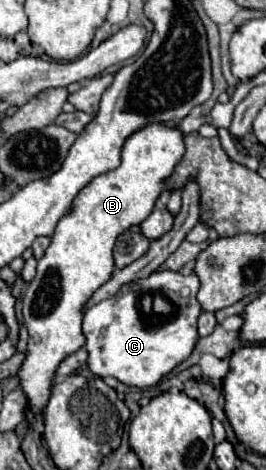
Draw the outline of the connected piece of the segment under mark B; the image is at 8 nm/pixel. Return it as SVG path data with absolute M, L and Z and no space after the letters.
M148 124L142 130L134 132L124 148L122 148L122 162L118 168L96 176L76 198L74 202L74 210L72 214L66 214L58 226L56 232L52 236L52 242L44 254L42 260L38 260L38 272L34 276L34 280L28 284L28 290L24 294L24 302L22 302L22 316L24 316L24 324L28 328L30 340L28 340L28 356L18 372L20 378L20 386L24 390L24 394L30 398L30 418L28 422L34 426L36 424L36 414L44 410L48 398L50 398L50 384L54 380L54 372L56 366L68 356L74 354L76 350L80 350L84 346L84 334L82 334L82 306L84 302L104 284L108 282L112 270L114 270L114 262L112 262L112 248L114 242L118 238L118 234L122 234L124 230L128 230L130 226L138 226L144 218L148 218L148 214L152 212L152 206L156 202L156 198L164 192L164 178L168 178L172 174L172 170L176 168L176 162L180 162L180 158L184 156L184 136L166 124Z

